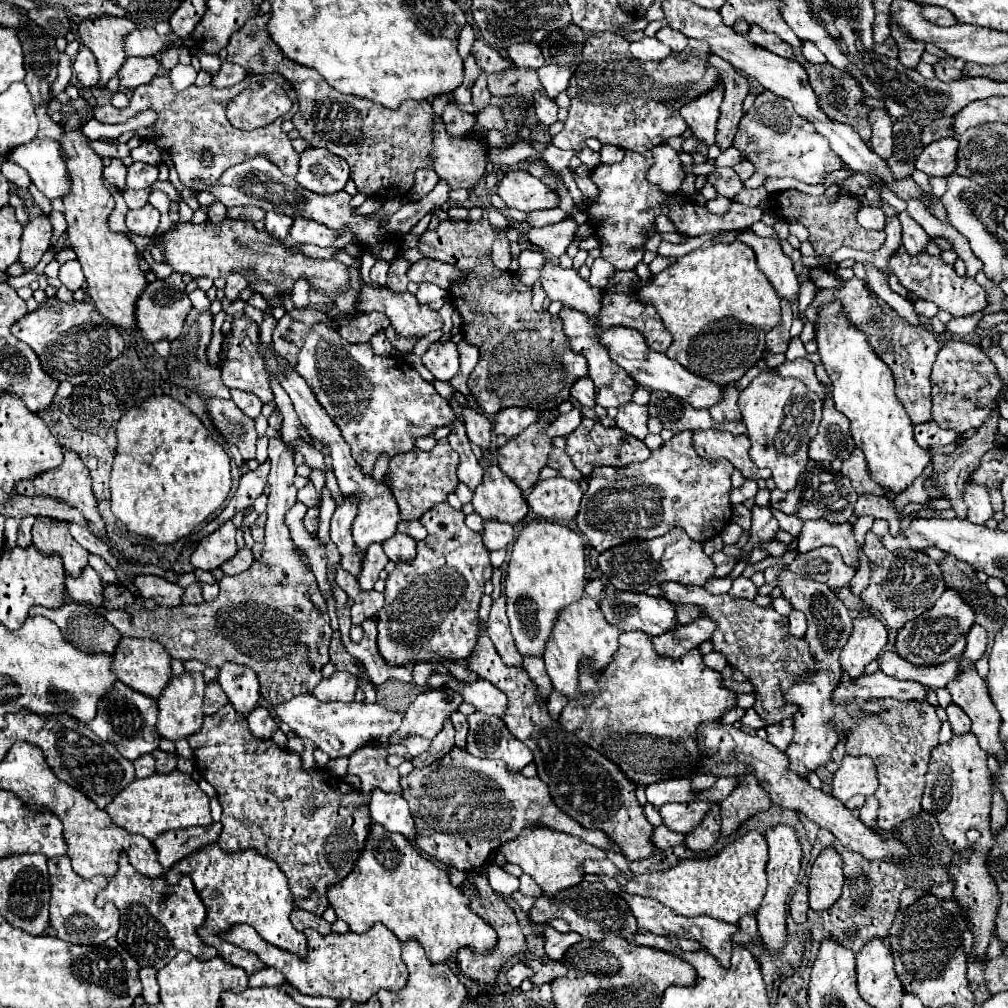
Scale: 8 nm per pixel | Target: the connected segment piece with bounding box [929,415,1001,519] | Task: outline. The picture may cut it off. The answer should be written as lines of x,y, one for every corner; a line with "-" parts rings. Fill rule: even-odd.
997,415
997,417
989,417
989,421
985,421
985,425
981,425
981,429
977,429
975,435
969,437
969,439
967,439
957,451
933,459
933,473
929,475
929,479
933,480
933,487
943,487
943,489
941,489
943,499
947,499
947,501
951,503
951,507
953,507
955,513
957,513
957,517
961,517
961,519
967,519
967,507
963,505
963,497
961,497
961,493
963,493
963,485
965,485
965,479
967,479
967,475
979,465
981,457
983,457
989,449
995,447
993,441
995,441
995,433
997,433
999,417
1001,417
1001,415

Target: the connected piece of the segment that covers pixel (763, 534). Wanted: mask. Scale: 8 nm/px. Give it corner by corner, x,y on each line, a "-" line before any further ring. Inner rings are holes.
755,505
755,507
751,509
751,513
753,513
751,539
749,539
749,543
743,547
745,553
749,553
751,549
755,549
761,541
771,541
773,535
775,535
775,531
779,529
777,519
771,515
769,507
759,507
759,505

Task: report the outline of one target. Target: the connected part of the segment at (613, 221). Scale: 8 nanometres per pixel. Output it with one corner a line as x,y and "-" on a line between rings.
625,151
625,159
615,165
597,165
591,171
591,179
599,189
599,195
585,203
583,211
587,213
587,223
593,231
593,235
601,243
601,257
609,261
617,271
635,269
635,265
643,259
645,243
649,239
649,233
655,233
655,217
665,213
679,233
687,237
697,237
709,231
729,231
729,229
745,229
753,223
761,221
763,211
759,207
749,207
737,201
731,201
729,211
723,215
711,213
707,207
701,207
687,197
679,193
665,193
657,189
657,185
647,181
647,171
653,165
651,153
633,153

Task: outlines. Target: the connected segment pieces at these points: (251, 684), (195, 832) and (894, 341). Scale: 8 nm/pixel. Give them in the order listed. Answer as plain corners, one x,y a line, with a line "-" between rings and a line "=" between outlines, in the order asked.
225,663
219,669
217,681
239,713
247,715
257,705
257,701
259,701
259,679
251,669
245,669
243,665
=
211,823
207,827
193,827
193,829
179,829
173,833
161,833
161,837
153,841
153,847
157,851
161,867
169,871
171,865
183,859
185,855
201,849
203,845
215,843
219,833
221,823
=
857,277
841,281
841,287
837,289
819,289
813,303
805,311
807,321
811,323
817,321
817,305
825,305
825,301
833,301
833,297
837,297
837,301
845,305
845,315
849,317
849,321
853,321
853,327
861,329
861,333
869,337
869,345
873,345
873,351
881,355
881,361
885,361
885,365
889,365
889,369
893,371
897,399
903,403
913,425
929,421
931,419
929,375
931,375
931,365
935,361
935,355
941,347
935,333
927,325
907,323
897,311
891,309
891,305
881,301
881,297
873,295
865,287
863,279
857,279

